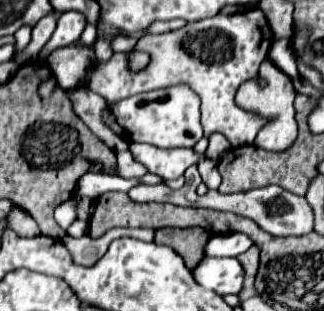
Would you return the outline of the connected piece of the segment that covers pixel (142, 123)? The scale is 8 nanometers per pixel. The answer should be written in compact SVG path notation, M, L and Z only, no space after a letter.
M186 84L134 94L120 102L108 104L104 120L114 134L122 136L128 142L146 142L164 148L194 146L204 136L200 124L200 98Z

